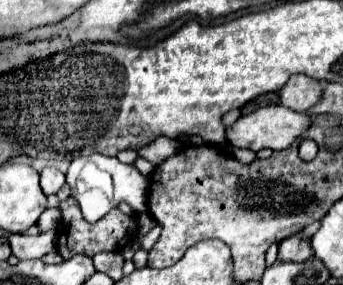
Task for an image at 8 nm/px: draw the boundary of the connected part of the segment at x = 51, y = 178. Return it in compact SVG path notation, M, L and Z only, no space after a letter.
M44 167L40 171L40 187L44 195L54 195L64 185L64 173L54 167Z

